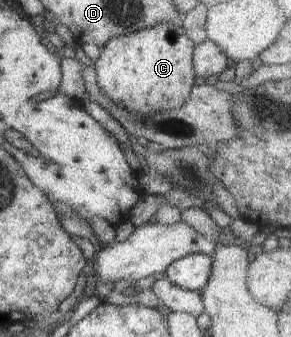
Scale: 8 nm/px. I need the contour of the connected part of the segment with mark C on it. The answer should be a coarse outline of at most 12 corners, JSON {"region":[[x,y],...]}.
{"region":[[159,22],[107,40],[101,94],[155,114],[187,101],[194,43]]}

